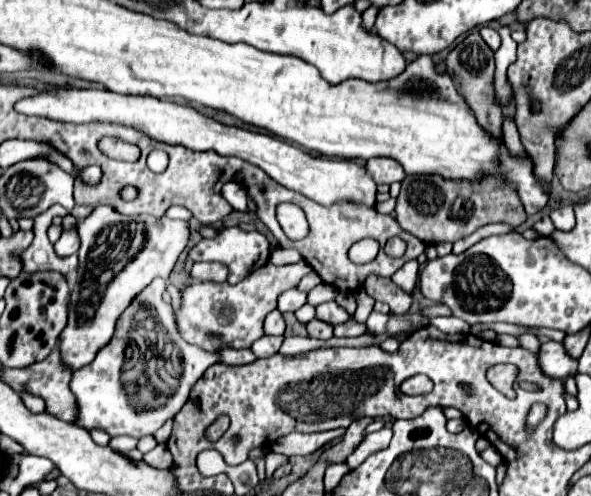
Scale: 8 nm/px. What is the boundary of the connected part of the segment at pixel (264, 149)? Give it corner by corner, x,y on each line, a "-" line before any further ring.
54,89
42,91
36,97
28,97
16,103
16,111
22,115
48,117
70,123
88,123
88,121
104,121
104,123
120,123
140,129
156,141
164,143
180,143
192,151
216,151
218,155
232,155
252,165
260,167
268,173
270,179
284,185
286,189
298,191
308,199
314,199
322,205
332,205
336,201
356,201
368,207
376,205
376,183
366,173
366,167
354,159
336,159
336,157
312,157
300,147
294,147
286,141
280,141
266,133
248,131
242,127
226,127
216,119
210,119
198,113
192,107
178,105
168,99
142,97
142,95
120,95
102,89

